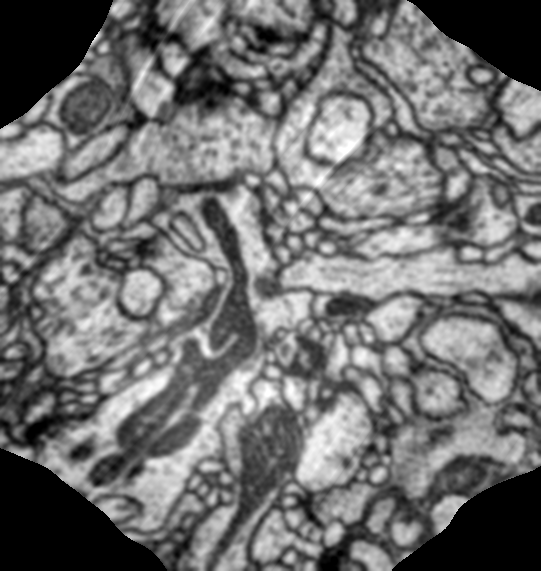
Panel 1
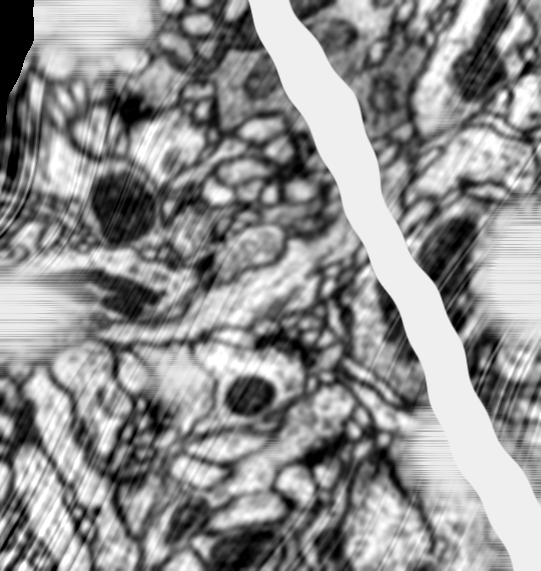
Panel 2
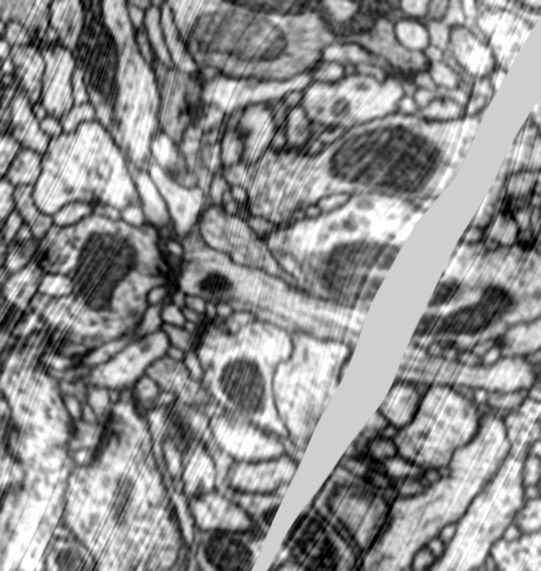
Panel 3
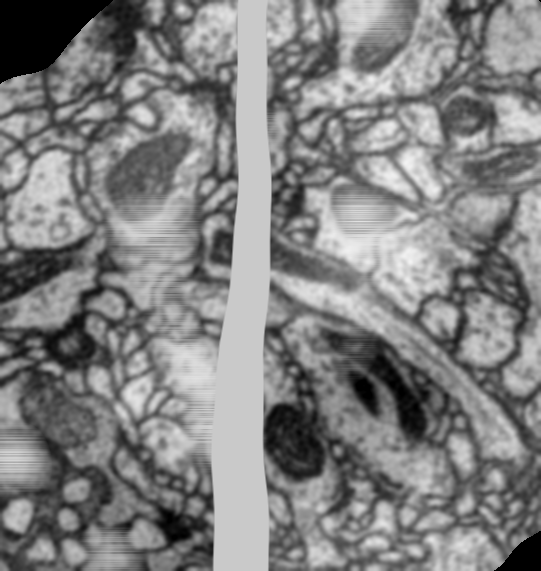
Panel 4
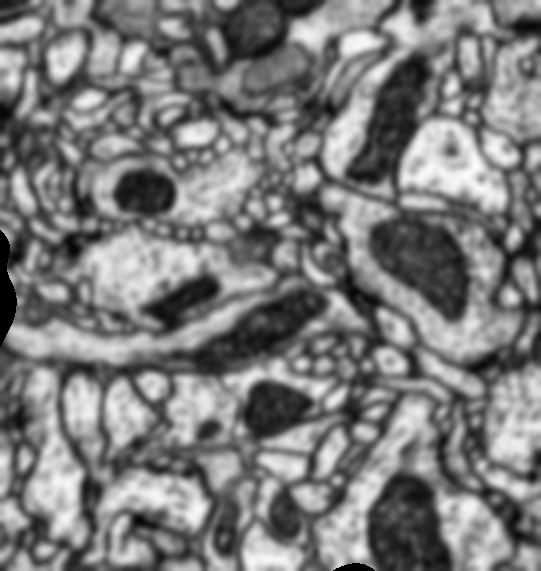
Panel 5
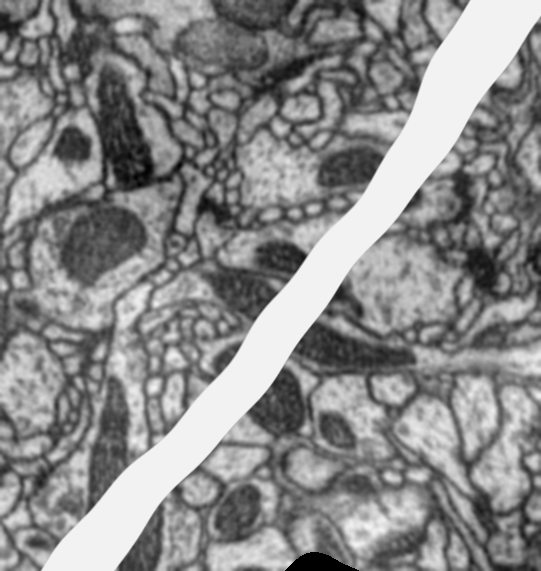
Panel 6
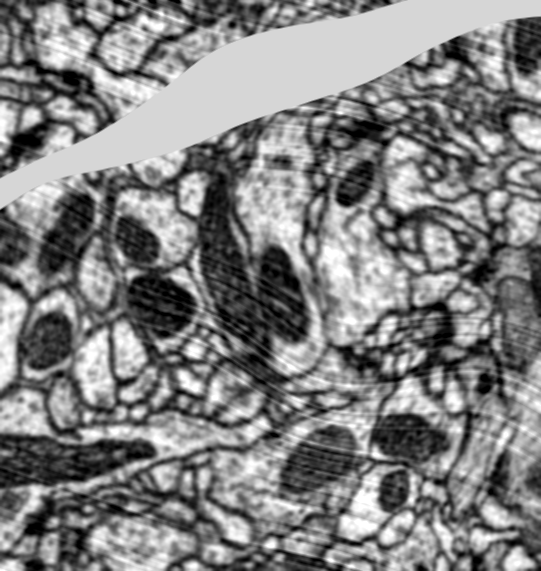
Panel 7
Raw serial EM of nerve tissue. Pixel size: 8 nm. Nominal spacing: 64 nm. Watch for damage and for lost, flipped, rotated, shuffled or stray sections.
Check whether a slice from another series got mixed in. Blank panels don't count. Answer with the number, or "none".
none

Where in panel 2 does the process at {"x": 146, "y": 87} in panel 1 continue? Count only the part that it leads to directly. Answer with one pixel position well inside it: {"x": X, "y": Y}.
{"x": 295, "y": 484}

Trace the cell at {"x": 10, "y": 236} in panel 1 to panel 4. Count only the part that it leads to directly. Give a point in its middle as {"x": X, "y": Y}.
{"x": 528, "y": 246}

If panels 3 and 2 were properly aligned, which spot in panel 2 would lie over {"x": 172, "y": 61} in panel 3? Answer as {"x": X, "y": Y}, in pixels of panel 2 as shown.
{"x": 385, "y": 67}

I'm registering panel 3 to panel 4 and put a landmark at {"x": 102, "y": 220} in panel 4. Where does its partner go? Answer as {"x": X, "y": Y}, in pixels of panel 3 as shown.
{"x": 117, "y": 212}

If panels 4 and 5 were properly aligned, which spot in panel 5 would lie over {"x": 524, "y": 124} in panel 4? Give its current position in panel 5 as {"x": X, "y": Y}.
{"x": 251, "y": 553}

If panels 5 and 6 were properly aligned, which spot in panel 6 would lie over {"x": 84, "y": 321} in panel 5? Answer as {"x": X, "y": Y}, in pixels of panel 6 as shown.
{"x": 468, "y": 337}

